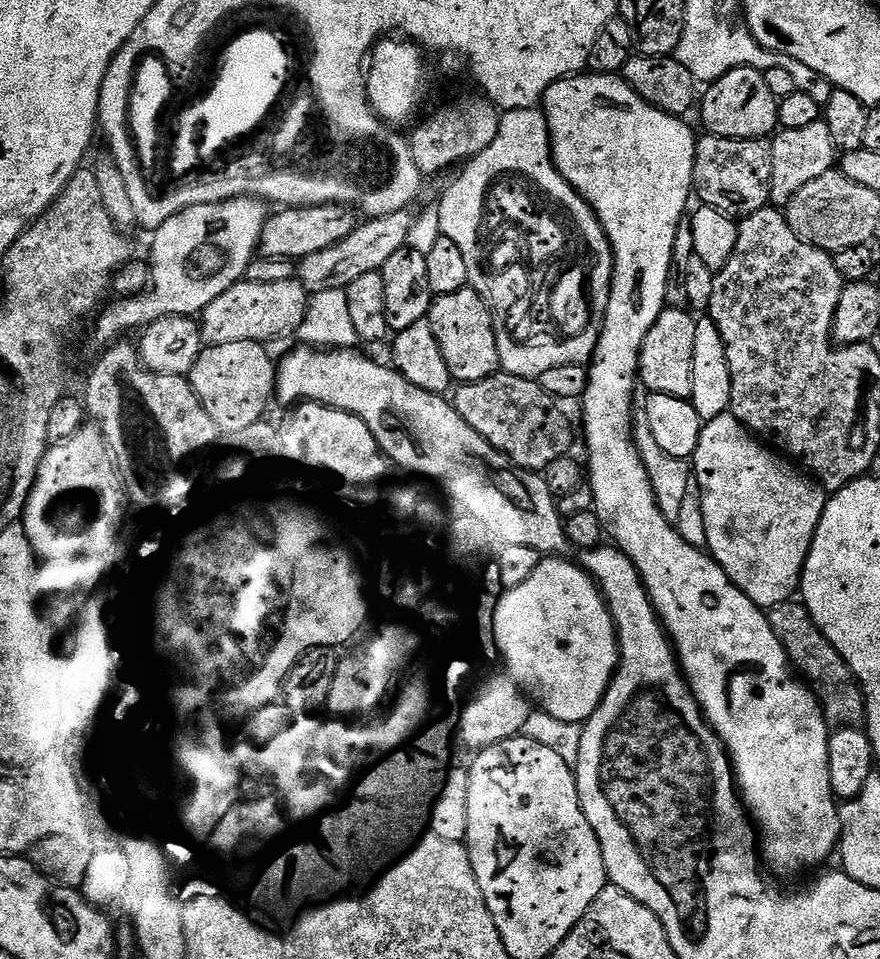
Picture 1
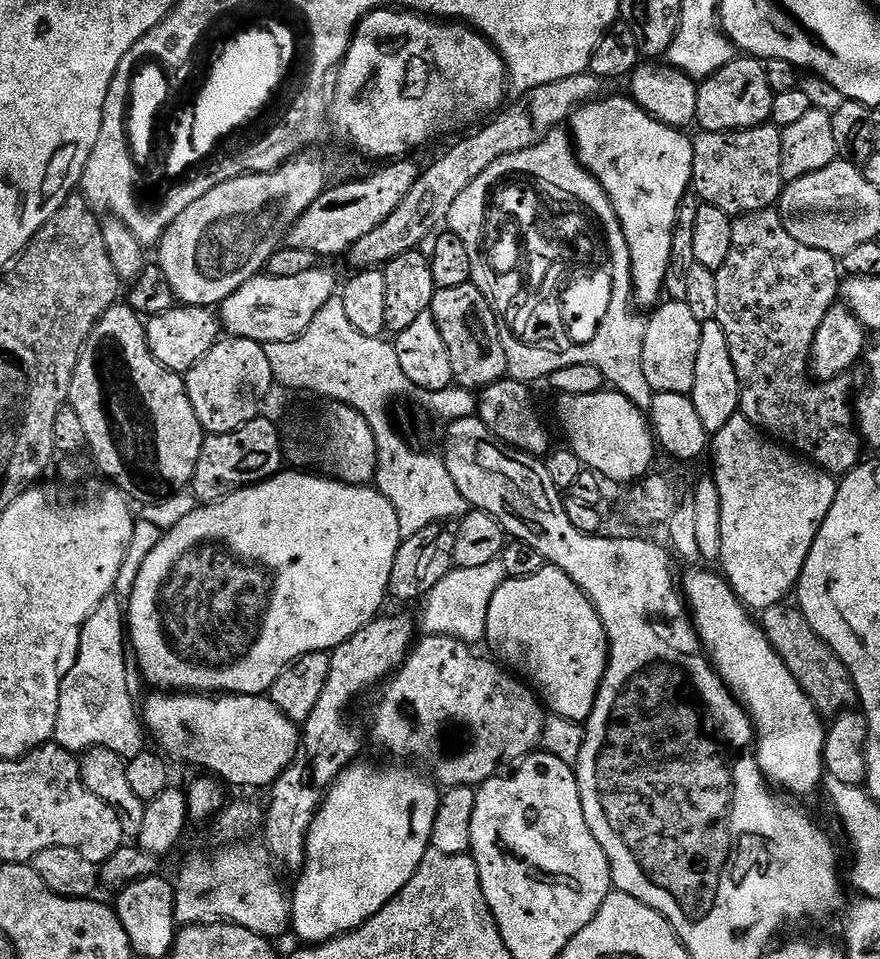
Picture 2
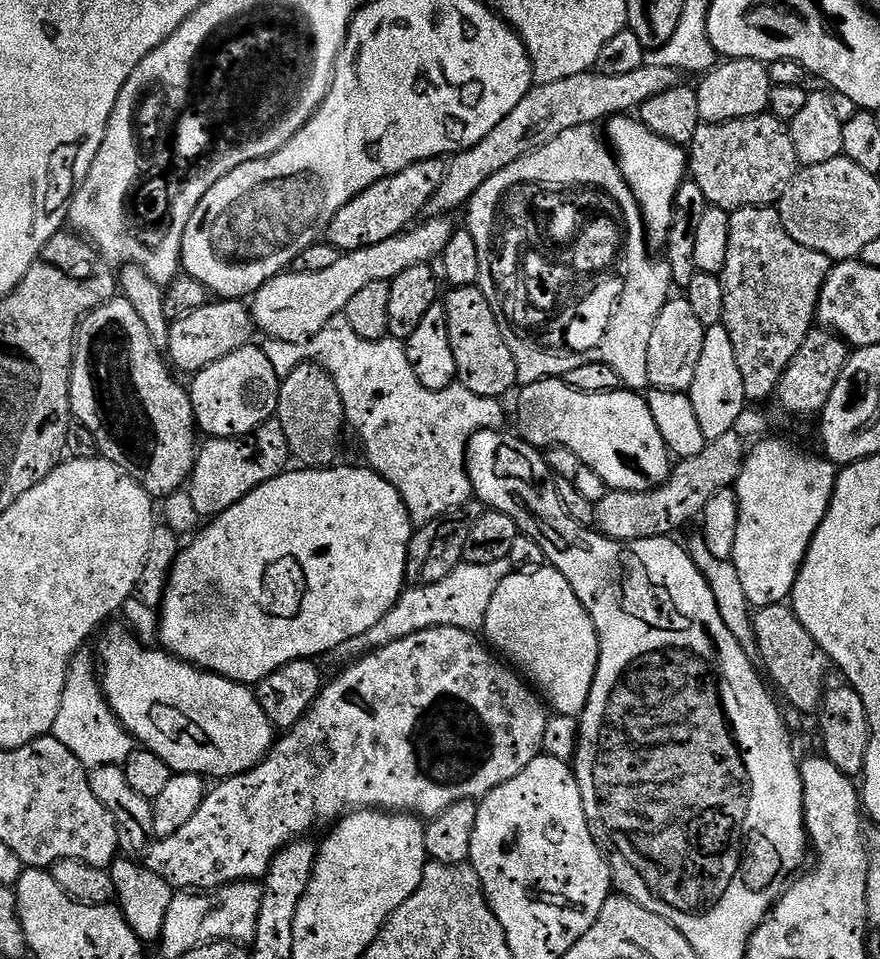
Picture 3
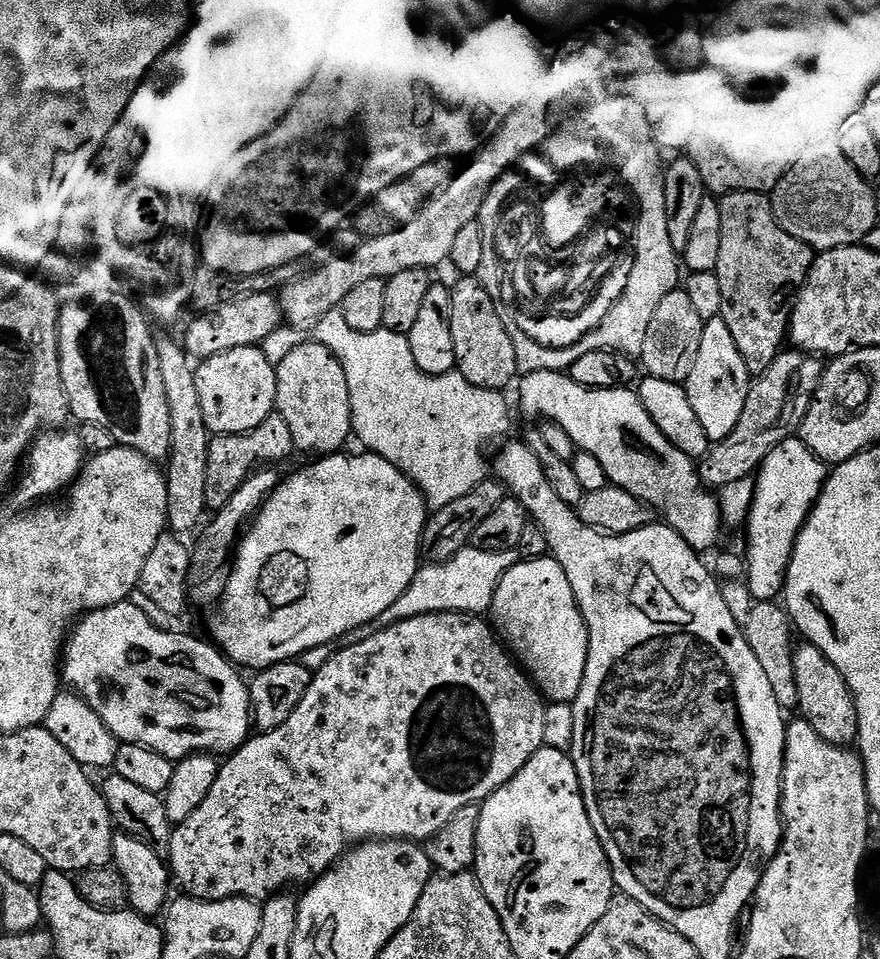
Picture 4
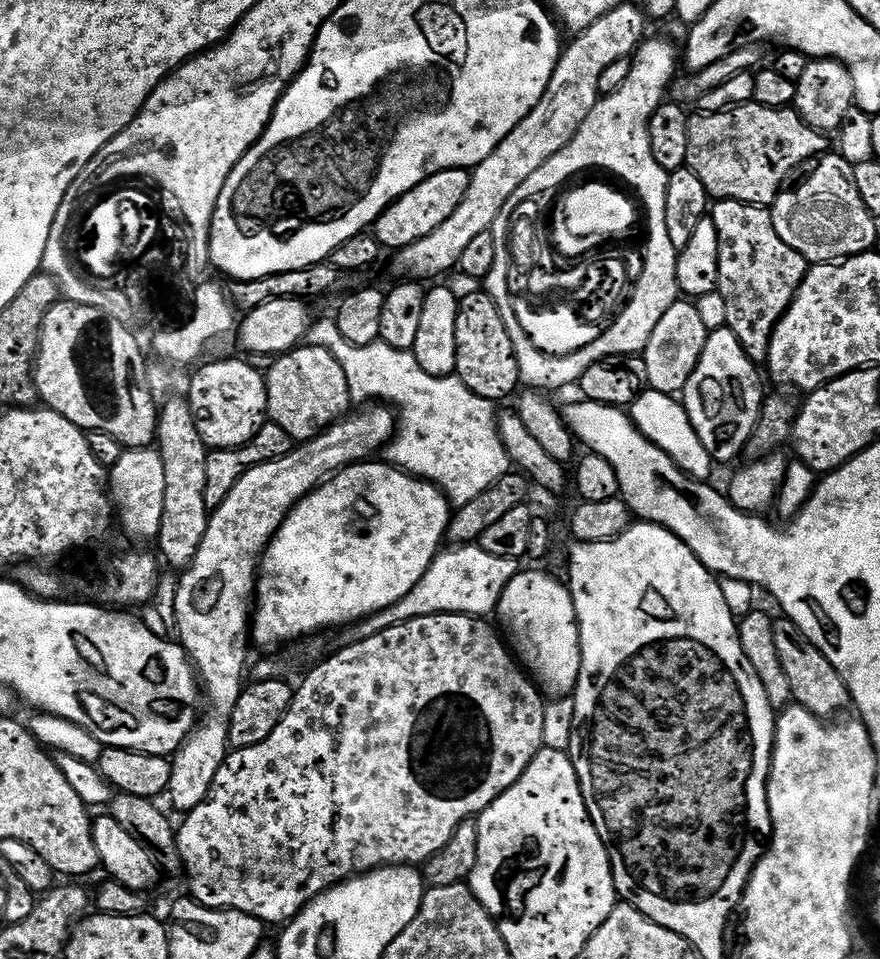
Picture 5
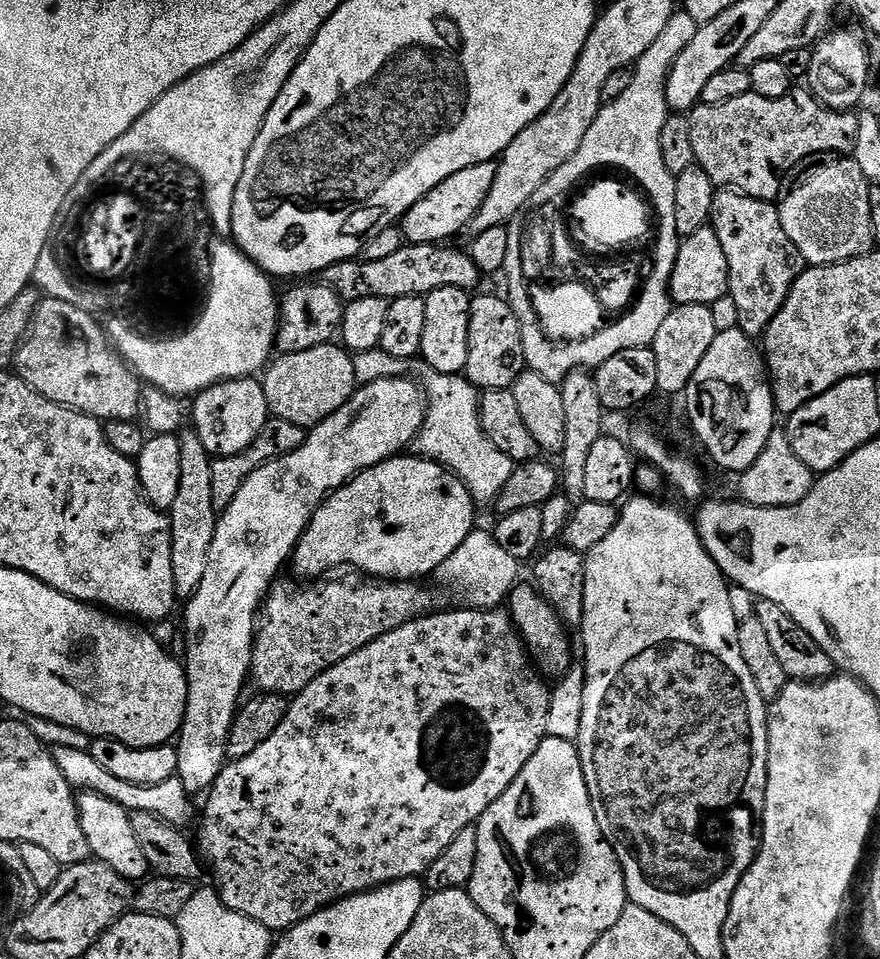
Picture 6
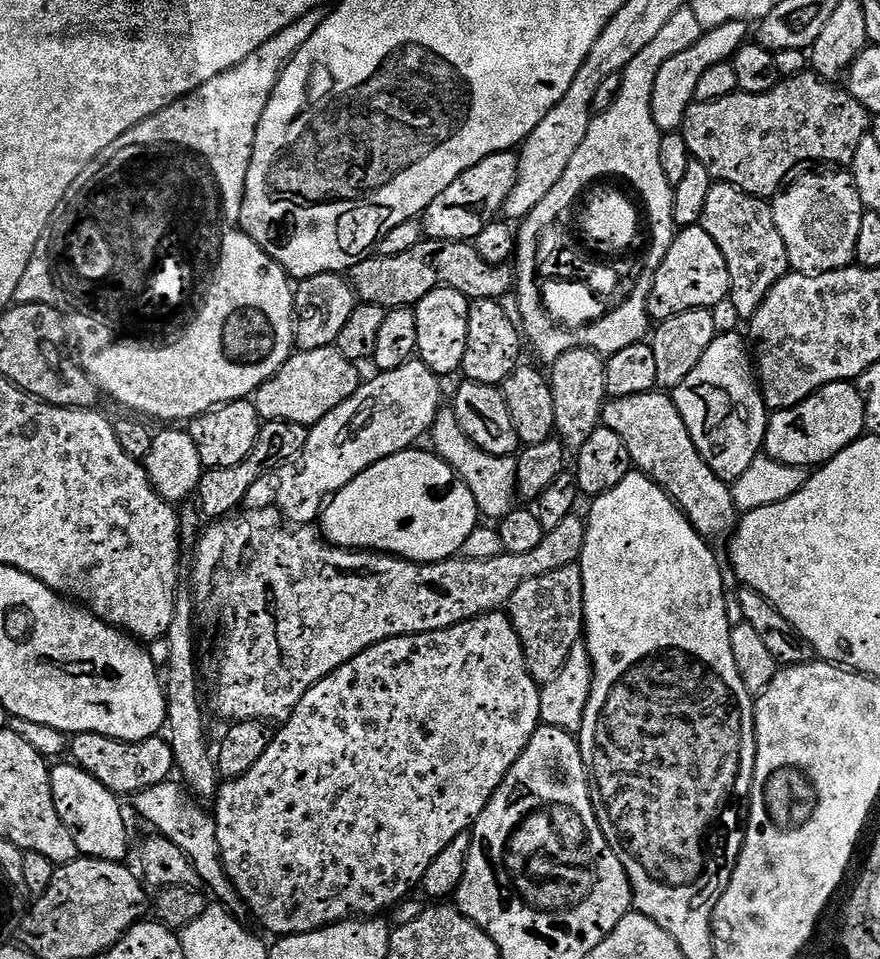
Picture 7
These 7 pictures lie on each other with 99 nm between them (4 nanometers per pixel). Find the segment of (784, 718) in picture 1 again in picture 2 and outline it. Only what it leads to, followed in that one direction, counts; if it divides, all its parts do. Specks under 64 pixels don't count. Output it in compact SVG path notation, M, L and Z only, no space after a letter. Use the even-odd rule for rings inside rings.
M631 95L608 96L591 100L576 109L570 117L572 124L571 143L575 145L575 156L581 166L606 190L614 210L620 219L629 246L627 260L632 263L632 286L634 300L647 310L661 303L664 279L670 262L672 235L676 229L676 215L685 196L689 195L694 166L692 140L681 129L671 128L658 122L642 106L633 102ZM688 570L688 573L682 576L682 595L690 609L700 642L710 653L712 667L724 679L732 695L743 705L743 710L751 721L751 727L754 729L754 755L756 761L760 763L760 769L773 785L781 784L786 791L793 792L796 796L810 795L819 784L821 787L826 776L824 771L826 724L820 711L798 686L798 682L790 674L780 655L770 646L763 627L757 621L756 624L752 621L753 613L740 603L736 591L729 586L723 575L716 573L715 576L712 572L696 571L700 570Z

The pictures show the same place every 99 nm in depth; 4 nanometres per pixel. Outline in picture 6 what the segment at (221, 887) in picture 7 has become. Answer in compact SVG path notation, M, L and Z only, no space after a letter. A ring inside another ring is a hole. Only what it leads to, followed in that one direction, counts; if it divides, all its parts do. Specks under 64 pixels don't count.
M57 748L51 749L50 755L54 766L62 774L62 778L69 788L79 790L84 794L101 796L110 802L120 804L129 814L137 812L149 812L151 816L157 816L164 820L172 828L187 829L187 824L197 819L198 808L192 805L193 797L182 786L178 778L158 782L158 786L134 786L114 778L112 774L106 774L92 757L91 751L82 748Z

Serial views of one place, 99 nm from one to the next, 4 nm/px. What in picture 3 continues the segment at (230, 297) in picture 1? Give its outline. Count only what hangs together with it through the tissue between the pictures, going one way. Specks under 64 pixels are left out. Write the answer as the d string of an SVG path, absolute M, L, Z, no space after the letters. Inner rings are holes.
M425 219L421 228L412 226L386 242L337 255L333 264L328 264L317 272L285 270L270 278L250 300L255 327L259 331L261 328L265 337L285 340L291 344L304 344L317 336L334 317L341 315L350 298L354 298L358 290L370 286L370 282L391 282L398 274L402 274L402 270L423 264L431 265L432 260L439 261L454 231L454 225L448 220L451 219Z

